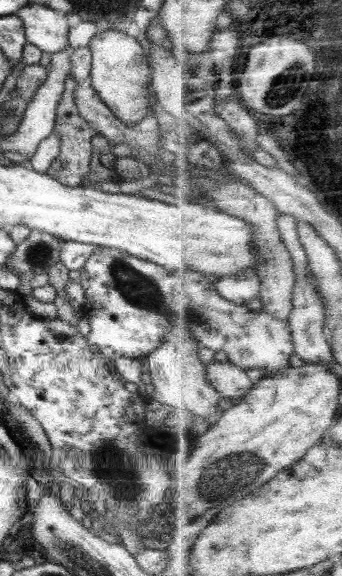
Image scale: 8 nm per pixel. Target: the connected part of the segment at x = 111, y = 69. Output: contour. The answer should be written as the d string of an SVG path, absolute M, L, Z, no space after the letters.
M100 31L90 39L88 47L91 52L91 76L89 84L98 99L123 123L134 126L147 114L150 114L151 66L145 49L139 40L122 31Z

